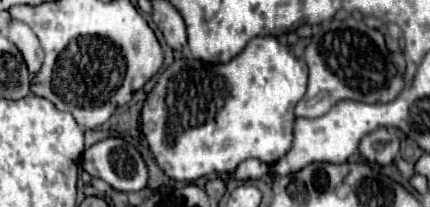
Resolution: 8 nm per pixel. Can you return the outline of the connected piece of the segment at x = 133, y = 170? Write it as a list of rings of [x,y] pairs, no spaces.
[[[107,137],[83,151],[81,167],[117,191],[141,191],[147,185],[143,157],[121,137]]]

